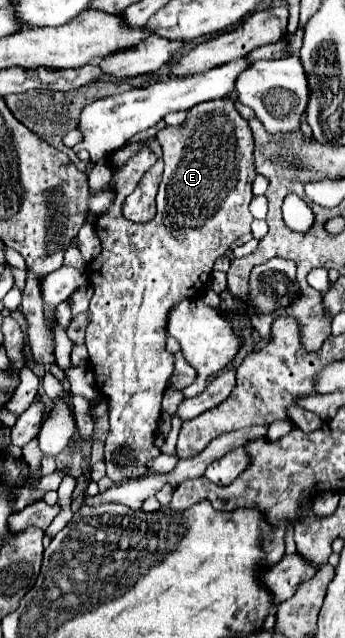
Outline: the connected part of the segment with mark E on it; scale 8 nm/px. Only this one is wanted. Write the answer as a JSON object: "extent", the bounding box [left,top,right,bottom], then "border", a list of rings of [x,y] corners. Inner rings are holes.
{"extent":[85,96,257,480],"border":[[[237,96],[231,98],[221,98],[217,102],[203,102],[201,106],[193,106],[193,110],[187,110],[187,120],[181,126],[169,126],[161,130],[161,148],[163,148],[163,160],[165,160],[165,172],[163,172],[163,180],[161,180],[161,190],[157,194],[157,216],[149,222],[137,224],[137,222],[129,222],[123,214],[121,214],[121,206],[123,200],[115,200],[111,204],[111,208],[107,210],[107,214],[99,216],[97,220],[97,236],[101,238],[103,244],[103,252],[89,264],[91,270],[87,270],[89,282],[95,288],[95,294],[91,298],[91,306],[89,306],[89,324],[87,324],[87,338],[85,338],[85,346],[89,350],[89,360],[91,360],[91,368],[95,372],[95,380],[99,390],[107,396],[109,400],[109,422],[111,422],[111,430],[107,434],[105,440],[105,464],[107,464],[107,476],[111,480],[137,480],[147,476],[147,464],[159,456],[159,448],[155,446],[155,430],[157,430],[157,422],[161,416],[161,396],[169,384],[169,378],[173,374],[173,354],[169,354],[165,350],[165,318],[169,314],[169,310],[183,298],[195,298],[201,294],[201,290],[207,286],[209,282],[209,274],[213,270],[213,264],[219,256],[223,256],[227,252],[227,248],[243,234],[251,232],[251,222],[253,216],[249,212],[249,202],[253,198],[253,180],[257,176],[255,172],[255,162],[253,162],[253,134],[249,124],[241,118],[241,114],[237,112]]]}

